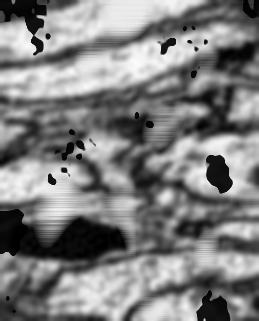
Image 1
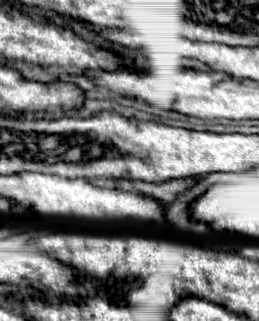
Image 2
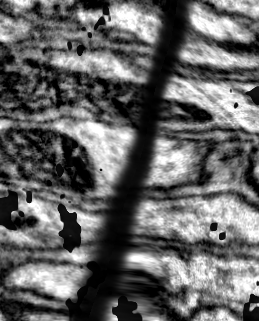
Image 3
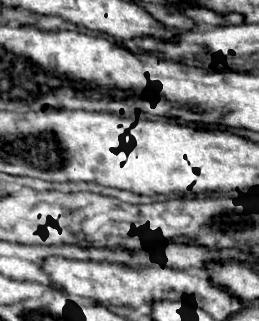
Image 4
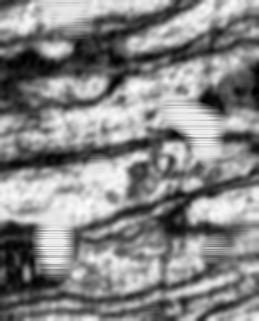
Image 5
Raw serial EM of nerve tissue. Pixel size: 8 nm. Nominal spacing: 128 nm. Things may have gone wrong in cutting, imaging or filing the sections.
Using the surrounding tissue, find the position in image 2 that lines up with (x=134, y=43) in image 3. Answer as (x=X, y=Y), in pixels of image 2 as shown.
(x=76, y=91)

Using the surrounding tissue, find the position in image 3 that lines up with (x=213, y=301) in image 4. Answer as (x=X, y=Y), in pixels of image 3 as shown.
(x=194, y=309)

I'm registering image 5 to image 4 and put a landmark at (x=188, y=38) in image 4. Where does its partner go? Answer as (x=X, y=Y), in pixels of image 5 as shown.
(x=41, y=74)

